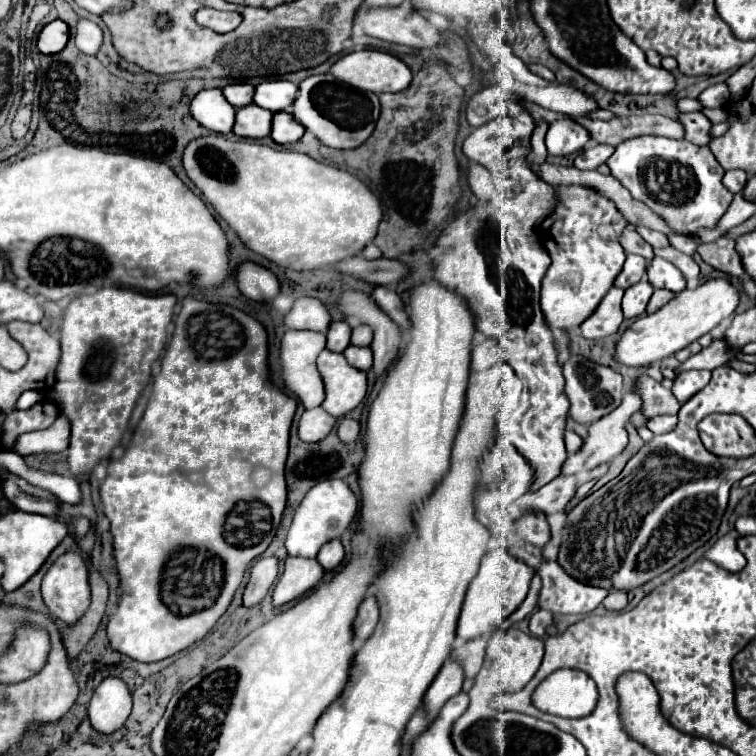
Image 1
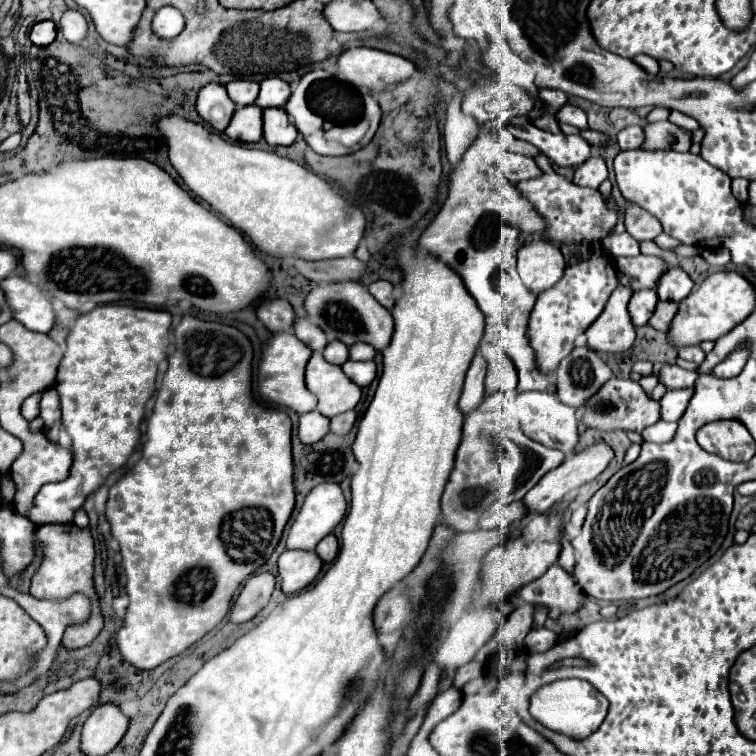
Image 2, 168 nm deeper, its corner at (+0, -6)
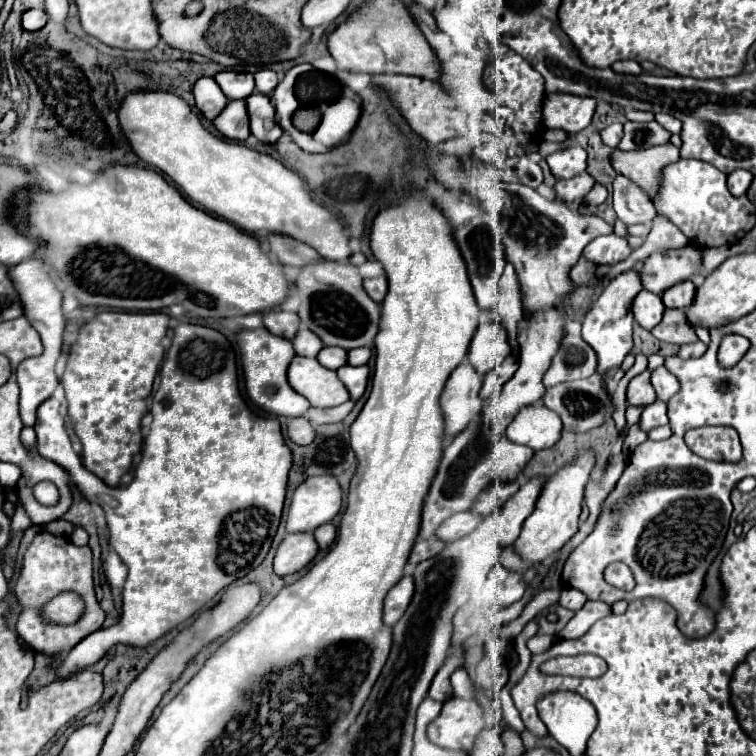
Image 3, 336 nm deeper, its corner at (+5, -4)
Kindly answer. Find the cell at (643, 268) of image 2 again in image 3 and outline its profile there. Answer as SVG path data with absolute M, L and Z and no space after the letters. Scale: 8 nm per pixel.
M688 244L686 248L680 248L680 250L670 250L664 254L660 254L660 252L652 254L650 258L646 258L646 262L638 270L638 274L640 274L640 282L642 282L644 290L650 290L654 294L662 294L662 290L674 286L674 282L688 280L698 266L700 266L700 248L696 244Z

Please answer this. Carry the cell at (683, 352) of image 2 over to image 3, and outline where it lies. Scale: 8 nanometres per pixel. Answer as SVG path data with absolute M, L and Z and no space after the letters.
M694 342L694 344L684 344L684 346L680 346L678 356L680 356L682 360L688 360L688 358L698 358L698 356L702 356L704 352L706 352L706 344Z

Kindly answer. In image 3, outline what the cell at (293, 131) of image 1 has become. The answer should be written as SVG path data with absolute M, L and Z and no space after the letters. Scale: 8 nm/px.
M252 94L250 98L246 98L246 106L248 106L252 134L264 144L276 144L284 134L284 130L276 122L276 110L270 104L268 96Z

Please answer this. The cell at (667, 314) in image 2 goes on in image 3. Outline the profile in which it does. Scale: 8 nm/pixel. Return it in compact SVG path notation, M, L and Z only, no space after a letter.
M674 308L664 310L664 316L662 316L660 324L656 328L652 328L652 334L662 342L670 342L670 344L678 344L678 346L698 340L694 334L694 328L686 320L684 310L674 310Z

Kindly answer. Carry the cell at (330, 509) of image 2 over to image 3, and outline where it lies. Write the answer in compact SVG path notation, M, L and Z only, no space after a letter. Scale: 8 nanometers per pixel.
M308 478L292 498L286 530L288 534L314 532L318 526L332 522L342 508L342 492L336 478Z

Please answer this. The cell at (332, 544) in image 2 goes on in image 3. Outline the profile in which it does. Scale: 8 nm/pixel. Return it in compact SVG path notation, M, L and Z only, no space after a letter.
M326 524L326 526L320 526L318 530L314 530L314 538L316 538L320 550L328 550L336 538L334 524Z

